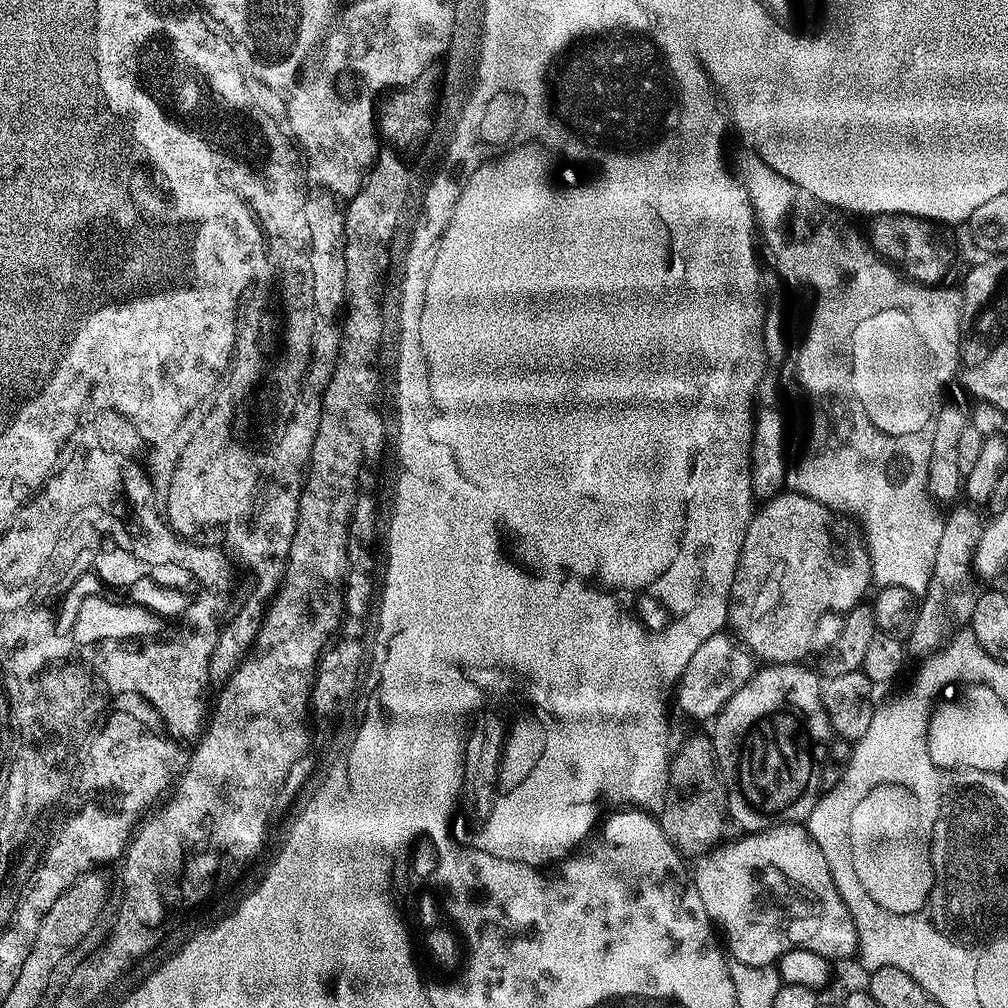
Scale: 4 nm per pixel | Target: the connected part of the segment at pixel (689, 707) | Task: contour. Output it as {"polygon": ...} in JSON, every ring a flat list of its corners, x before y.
{"polygon":[[727,631,714,634,714,638,706,638,698,650,694,650,694,658,686,665,686,670,674,689,674,700,688,716,696,720,711,721,724,709,726,702,746,686,746,682,754,671,752,652,737,642]]}

